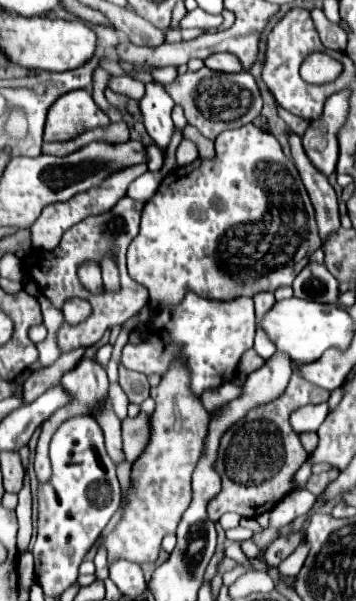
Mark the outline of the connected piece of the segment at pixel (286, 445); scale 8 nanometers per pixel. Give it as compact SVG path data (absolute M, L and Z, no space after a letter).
M293 373L289 387L285 395L281 395L281 399L249 411L247 419L241 419L235 427L227 429L227 433L221 437L221 447L217 457L217 471L221 473L223 489L207 505L211 521L219 521L219 517L227 511L239 513L241 517L259 517L261 513L271 511L285 495L295 490L308 490L316 497L322 494L325 487L339 476L340 471L333 467L331 471L313 474L307 483L297 487L295 473L305 463L307 453L299 441L299 435L293 433L289 425L289 415L307 403L325 403L327 399L329 391L317 389L315 385L301 381L301 377Z

